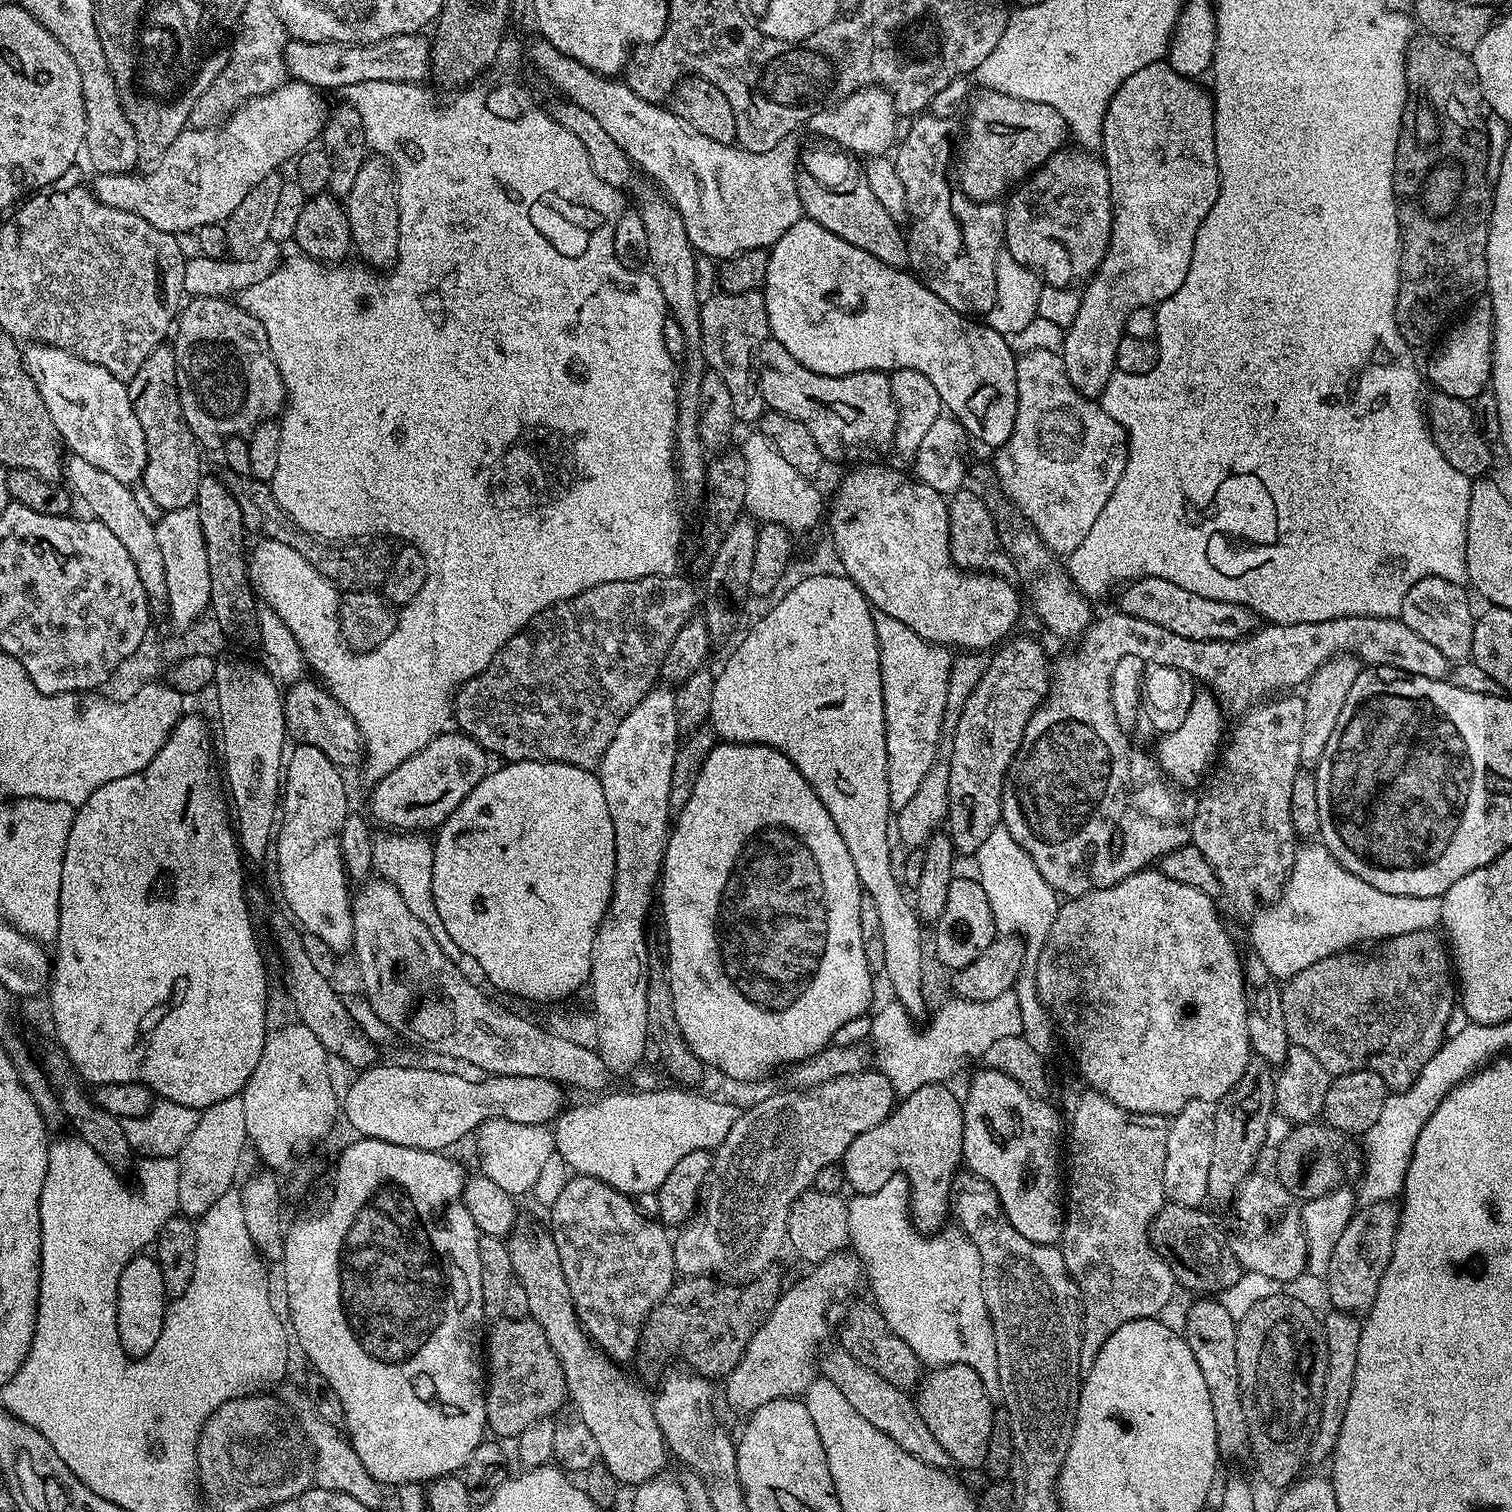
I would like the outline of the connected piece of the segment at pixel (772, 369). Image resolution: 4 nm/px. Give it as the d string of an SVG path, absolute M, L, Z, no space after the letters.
M769 338L762 342L760 389L765 405L797 419L810 430L823 459L845 460L848 466L872 462L884 447L896 439L896 400L892 397L892 381L883 372L855 372L845 376L814 374L806 370L782 342Z

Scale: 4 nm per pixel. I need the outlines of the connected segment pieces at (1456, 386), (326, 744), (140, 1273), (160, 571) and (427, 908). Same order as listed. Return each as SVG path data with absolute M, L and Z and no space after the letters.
M1480 298L1464 312L1468 324L1452 332L1452 340L1444 344L1444 352L1436 356L1436 364L1430 364L1426 380L1435 391L1450 398L1471 402L1476 396L1489 387L1492 378L1492 301Z
M301 678L283 693L284 721L288 727L287 735L293 736L296 744L318 746L322 754L330 758L341 769L349 770L363 761L366 753L364 741L360 739L360 727L350 718L350 714L332 697L327 688L315 679Z
M137 1254L122 1270L116 1291L116 1325L122 1350L130 1358L139 1358L154 1350L154 1342L164 1329L170 1298L162 1282L160 1264L151 1255Z
M72 460L69 464L69 476L80 492L87 497L89 502L87 511L91 517L101 521L108 530L113 531L118 537L118 542L129 551L149 599L154 602L163 601L166 598L166 574L155 523L152 518L148 518L139 500L132 493L133 489L129 485L121 487L116 480L112 480L112 477L96 471L92 465L84 464L83 460Z
M403 830L389 831L389 836L377 835L373 839L373 862L372 867L383 879L390 883L402 894L406 901L406 906L414 913L414 918L418 918L434 934L434 942L442 946L446 955L457 962L465 959L464 951L450 938L446 926L442 926L442 918L438 918L438 910L434 906L432 897L432 883L434 882L434 854L432 853L434 844L427 835L416 832L406 832Z

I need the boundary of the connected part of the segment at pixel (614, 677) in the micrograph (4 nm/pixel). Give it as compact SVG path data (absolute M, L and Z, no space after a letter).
M679 574L670 576L650 576L634 578L632 581L614 581L594 586L593 589L586 590L576 597L566 598L562 602L550 605L542 610L525 628L506 646L498 650L498 654L481 673L474 678L470 678L461 684L454 697L454 724L464 735L471 740L477 740L484 747L484 751L493 757L501 756L501 761L515 762L518 760L553 760L559 764L569 764L589 770L599 769L602 758L610 746L610 742L618 734L618 726L634 710L635 702L639 699L641 692L644 692L648 682L653 680L656 672L656 664L659 663L665 649L672 644L673 637L676 636L677 629L685 625L685 621L690 617L692 611L692 597L695 588L689 587L688 581L683 581Z

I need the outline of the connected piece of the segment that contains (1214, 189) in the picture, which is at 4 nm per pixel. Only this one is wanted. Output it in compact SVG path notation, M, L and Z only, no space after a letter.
M1166 62L1142 66L1138 74L1132 74L1118 86L1114 98L1110 98L1110 106L1106 110L1106 118L1102 126L1102 138L1104 146L1102 149L1102 159L1104 165L1108 167L1110 174L1110 198L1112 199L1112 233L1106 254L1102 262L1096 267L1090 279L1083 285L1078 314L1073 318L1072 324L1064 333L1064 347L1062 357L1065 364L1066 378L1070 380L1070 385L1078 394L1086 399L1095 401L1101 397L1106 390L1107 383L1113 372L1116 371L1116 355L1118 354L1118 342L1124 337L1126 322L1134 310L1152 308L1161 304L1166 298L1170 298L1186 279L1188 269L1190 269L1191 255L1194 253L1195 236L1198 234L1198 226L1202 226L1203 219L1210 213L1214 202L1218 201L1219 194L1219 170L1218 156L1215 154L1215 134L1214 118L1216 117L1216 102L1211 91L1208 92L1195 79L1178 74Z

